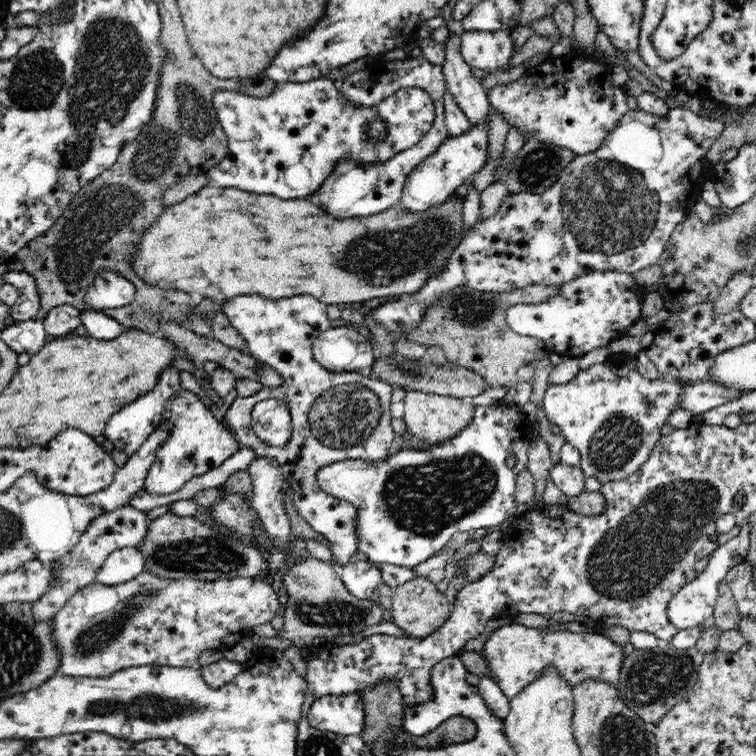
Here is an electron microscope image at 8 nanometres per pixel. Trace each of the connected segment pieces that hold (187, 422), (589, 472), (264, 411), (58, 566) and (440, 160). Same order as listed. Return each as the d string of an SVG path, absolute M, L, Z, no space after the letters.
M192 392L180 393L163 412L163 418L169 420L173 426L168 435L168 440L158 450L153 460L142 489L150 494L172 494L180 490L190 478L208 472L210 468L220 466L230 458L238 449L242 448L231 431L214 414L206 408L198 396Z
M625 353L611 354L602 363L595 363L568 383L549 385L542 396L542 408L549 422L559 428L560 435L581 455L580 468L584 478L596 478L601 486L610 481L627 479L646 462L662 436L662 426L668 417L681 406L683 388L680 380L664 376L658 380L642 376L633 366L632 356Z
M266 399L254 405L251 425L256 436L270 446L283 446L290 438L290 413L280 399Z
M129 505L100 514L90 522L85 533L78 538L78 544L73 546L70 552L56 558L49 565L51 571L56 571L56 578L51 580L52 584L47 592L32 603L34 622L50 621L65 603L74 597L74 594L77 594L83 587L92 585L109 554L126 547L137 548L146 538L150 521L146 511L138 510Z
M471 125L462 134L446 134L444 142L407 176L399 205L410 213L423 213L444 203L455 193L456 188L486 164L488 148L488 125Z

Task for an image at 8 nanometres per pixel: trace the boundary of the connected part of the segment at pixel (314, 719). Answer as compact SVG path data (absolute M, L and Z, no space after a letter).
M350 692L317 698L309 708L307 721L322 732L360 735L365 727L363 696L361 692Z

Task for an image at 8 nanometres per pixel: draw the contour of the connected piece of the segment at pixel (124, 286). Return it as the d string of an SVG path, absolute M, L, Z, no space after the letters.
M102 271L89 286L85 304L92 311L118 309L134 300L136 289L114 271Z

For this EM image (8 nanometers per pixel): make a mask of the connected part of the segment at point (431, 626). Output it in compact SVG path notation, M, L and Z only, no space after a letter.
M416 576L398 587L392 587L392 610L390 616L396 626L404 629L410 636L416 639L424 638L432 634L446 622L452 606L445 593L437 588L437 579Z

